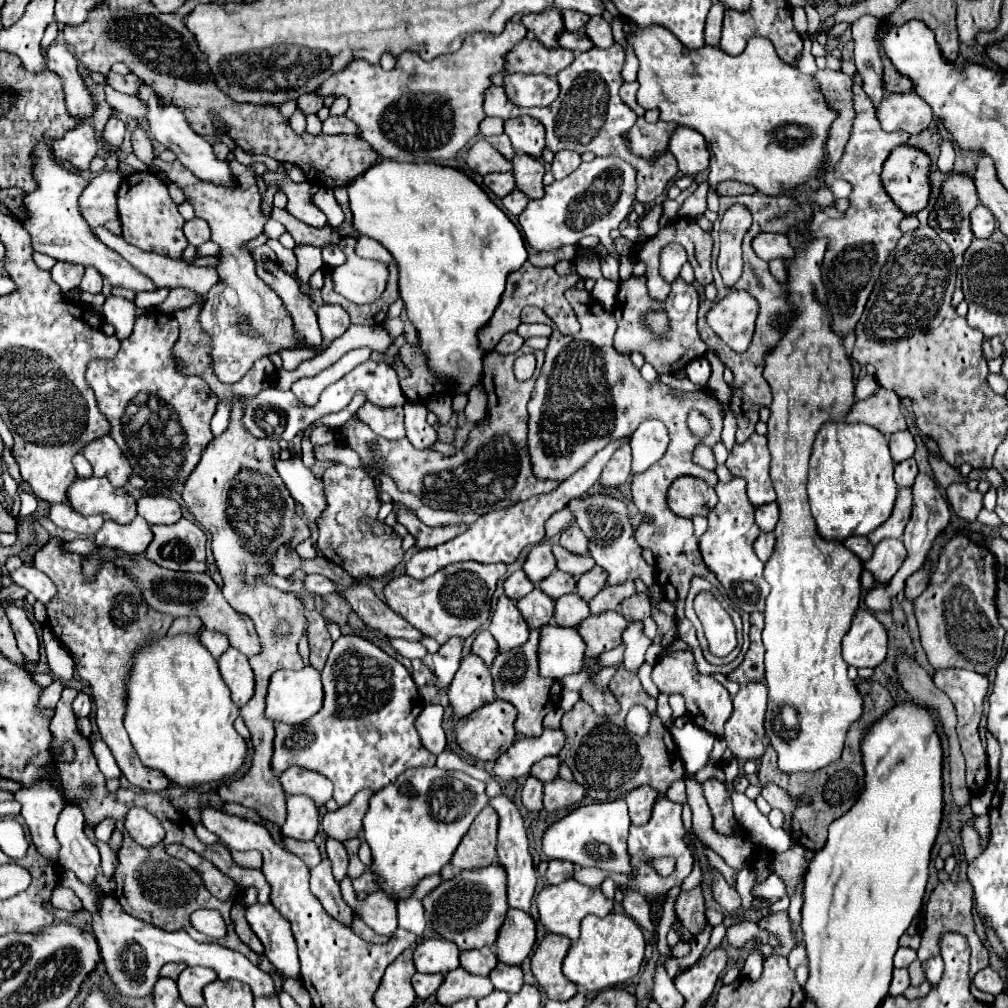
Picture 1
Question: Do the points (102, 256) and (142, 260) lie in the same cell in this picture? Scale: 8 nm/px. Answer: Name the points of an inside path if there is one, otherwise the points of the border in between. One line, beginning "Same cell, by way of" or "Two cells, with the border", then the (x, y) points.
Two cells, with the border (99, 237), (100, 241), (103, 241), (110, 249), (116, 250), (128, 263), (132, 264), (133, 268), (137, 269), (137, 272), (142, 272), (149, 279)

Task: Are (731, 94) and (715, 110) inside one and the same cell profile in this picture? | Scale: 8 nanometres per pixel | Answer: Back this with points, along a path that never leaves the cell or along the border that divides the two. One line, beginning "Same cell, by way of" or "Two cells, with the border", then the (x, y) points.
Same cell, by way of (722, 102)

